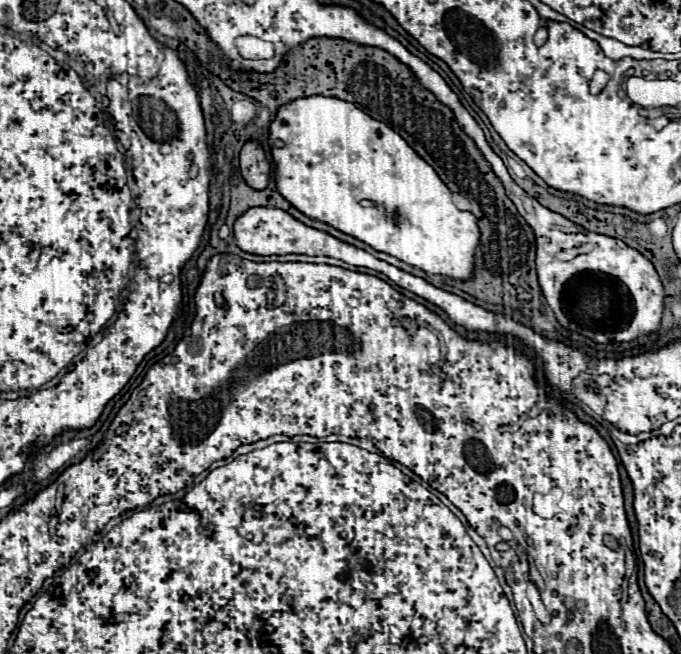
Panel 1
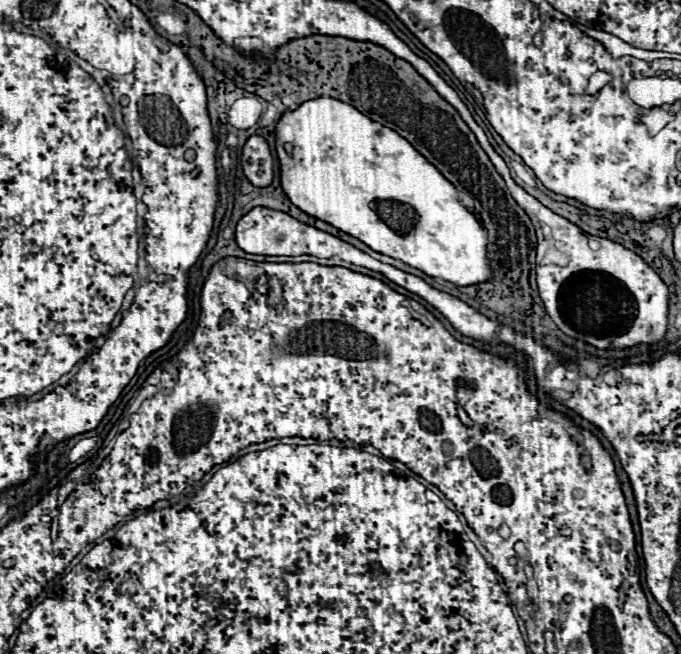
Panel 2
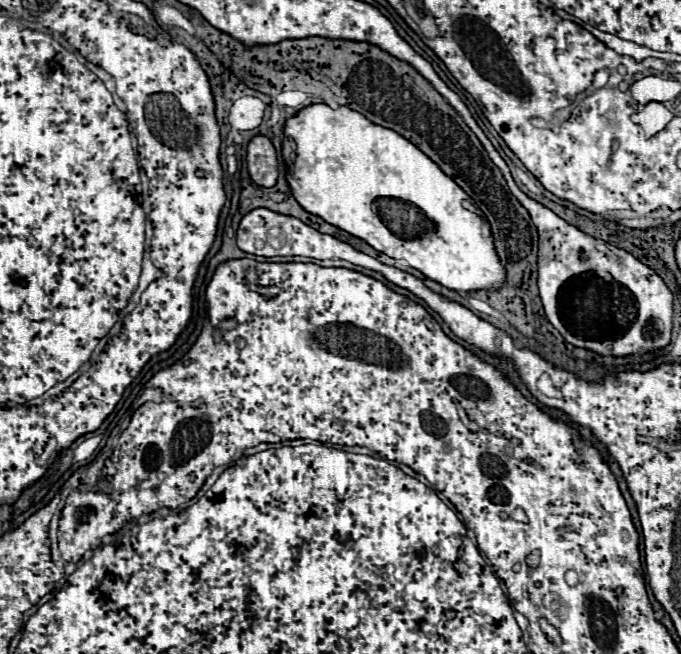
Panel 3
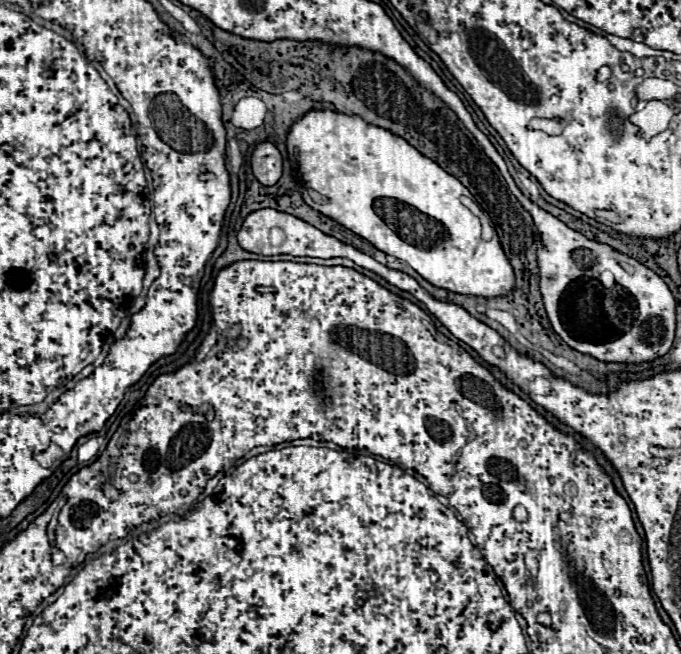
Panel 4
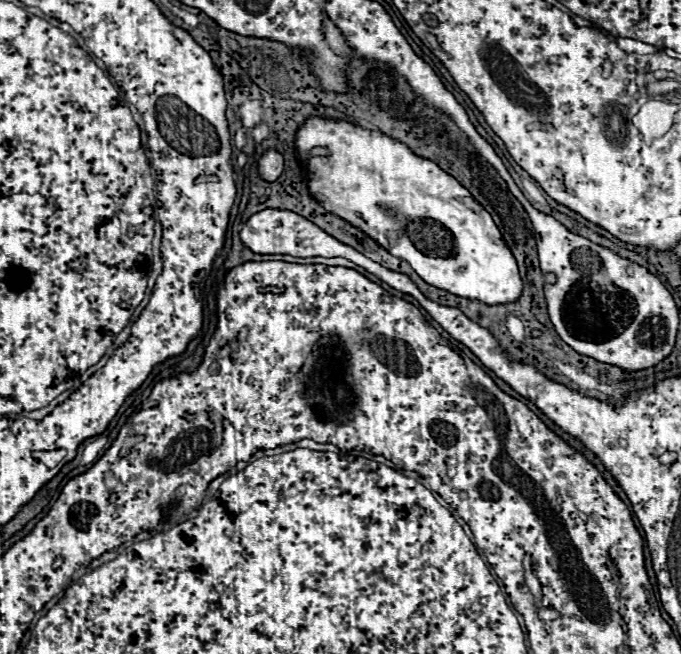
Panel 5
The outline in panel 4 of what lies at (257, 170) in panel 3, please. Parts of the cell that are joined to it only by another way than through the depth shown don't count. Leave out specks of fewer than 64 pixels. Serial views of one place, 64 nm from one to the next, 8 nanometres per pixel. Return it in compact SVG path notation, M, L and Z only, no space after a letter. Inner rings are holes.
M258 142L252 156L252 174L264 186L274 186L282 174L282 156L270 142Z

